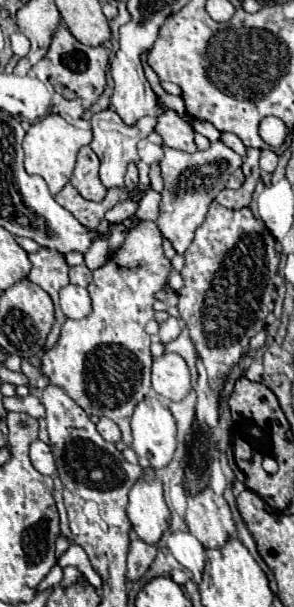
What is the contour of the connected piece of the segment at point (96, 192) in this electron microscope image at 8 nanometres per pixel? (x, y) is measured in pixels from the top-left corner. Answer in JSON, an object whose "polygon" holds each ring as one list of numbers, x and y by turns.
{"polygon":[[82,146,78,152,78,160,76,160,70,182,80,192,82,198,92,202,102,202,108,192,100,182,98,168,100,168,100,160,94,154,94,150,90,146]]}

